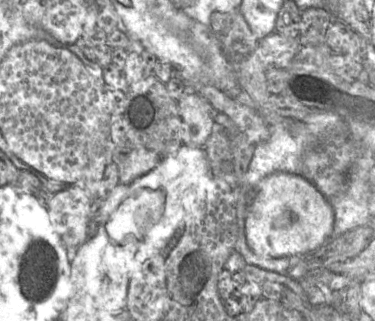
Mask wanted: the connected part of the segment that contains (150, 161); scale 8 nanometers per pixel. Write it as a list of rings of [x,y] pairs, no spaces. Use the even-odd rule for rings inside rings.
[[[133,147],[124,160],[116,163],[119,166],[120,183],[132,183],[153,170],[161,159],[162,157],[154,151]]]

